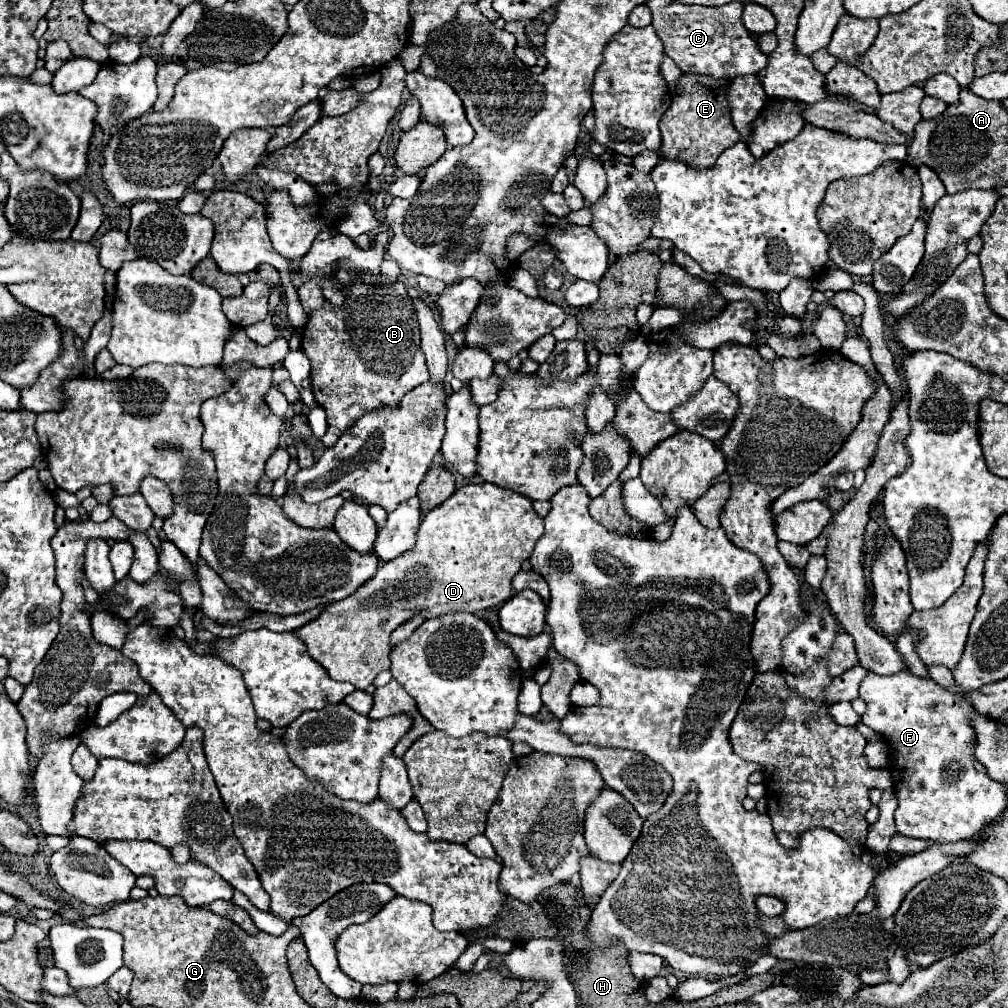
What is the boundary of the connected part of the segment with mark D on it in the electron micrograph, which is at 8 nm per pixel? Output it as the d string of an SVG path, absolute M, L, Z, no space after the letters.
M491 482L465 484L423 518L413 550L385 562L377 570L377 578L373 576L353 596L327 606L321 616L297 628L295 634L307 644L307 652L311 654L311 658L319 662L333 680L351 682L357 690L365 690L379 672L389 670L389 636L411 616L423 614L425 618L437 618L455 612L479 614L487 608L497 608L507 602L513 592L513 576L521 570L521 562L531 556L541 536L543 520L533 510L533 500Z

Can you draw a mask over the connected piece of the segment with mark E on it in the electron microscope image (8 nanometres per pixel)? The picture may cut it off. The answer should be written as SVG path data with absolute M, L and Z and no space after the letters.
M683 74L679 94L673 96L669 110L661 118L661 156L677 158L693 166L695 170L707 170L723 150L739 140L739 132L735 130L729 104L725 96L725 88L729 86L727 80L715 80L711 76L697 76L697 74Z

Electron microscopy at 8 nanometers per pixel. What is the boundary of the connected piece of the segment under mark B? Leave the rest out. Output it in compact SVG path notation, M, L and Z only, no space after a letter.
M401 282L393 284L353 284L347 292L347 300L341 308L325 302L323 308L309 316L309 322L303 330L303 350L311 360L311 390L315 400L327 412L327 432L323 444L333 446L341 434L345 434L353 422L365 416L369 410L379 410L387 406L397 406L401 398L411 392L411 388L421 386L429 380L429 370L425 356L421 352L421 334L417 328L417 312L413 300L407 294L407 288Z

